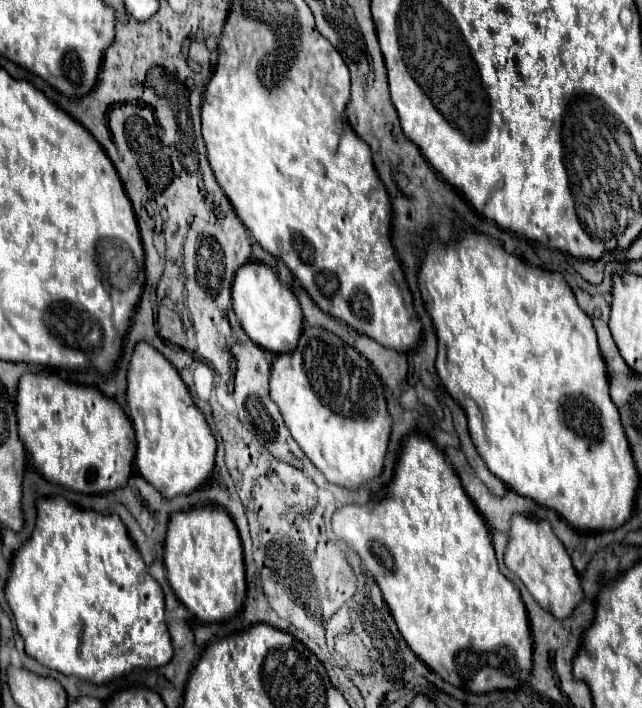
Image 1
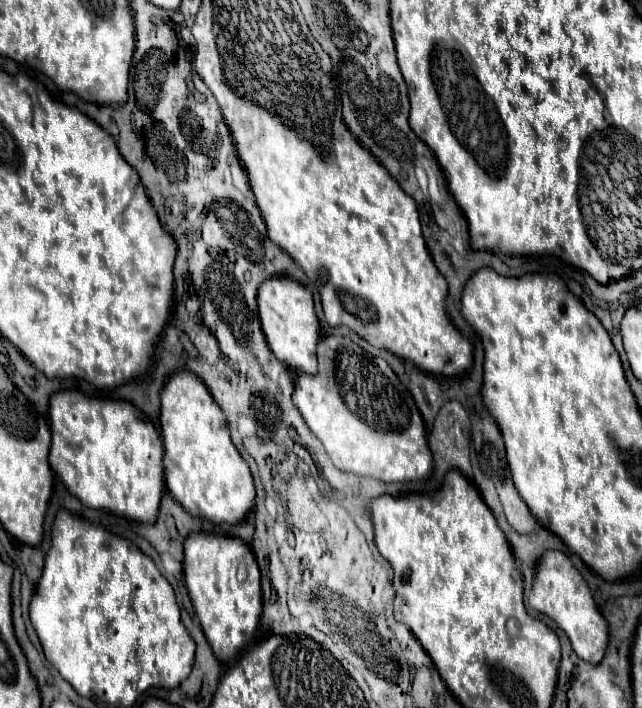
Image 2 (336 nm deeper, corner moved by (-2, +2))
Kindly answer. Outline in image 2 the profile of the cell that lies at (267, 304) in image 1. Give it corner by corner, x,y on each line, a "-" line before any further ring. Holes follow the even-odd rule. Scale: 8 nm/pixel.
290,277
266,279
258,291
258,311
266,341
276,359
300,373
316,373
316,343
320,339
320,323
314,311
312,291

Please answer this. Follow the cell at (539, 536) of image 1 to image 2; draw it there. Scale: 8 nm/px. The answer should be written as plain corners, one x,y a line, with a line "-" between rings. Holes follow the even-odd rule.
546,551
544,557
540,559
540,563
536,567
534,585
532,585
532,591
528,597
528,605
534,611
550,617
568,635
570,645
580,659
584,659
592,665
598,665
602,661
604,649
608,647
606,619
596,609
592,593
586,585
586,581
582,579
580,571
572,565
572,561
562,551

